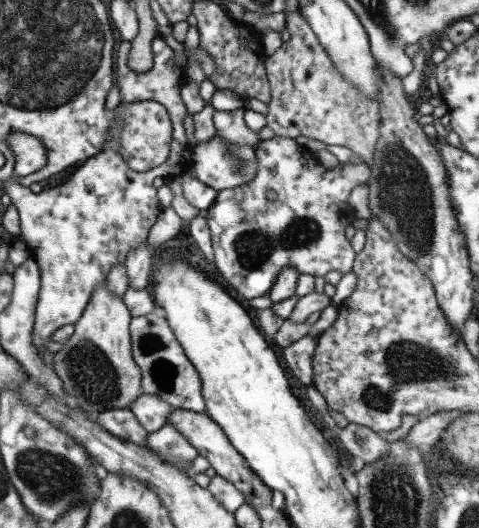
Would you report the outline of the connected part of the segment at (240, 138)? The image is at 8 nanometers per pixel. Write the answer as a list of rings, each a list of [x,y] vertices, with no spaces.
[[[244,107],[231,111],[214,111],[211,120],[216,134],[234,146],[247,146],[257,149],[259,138],[243,122]]]

